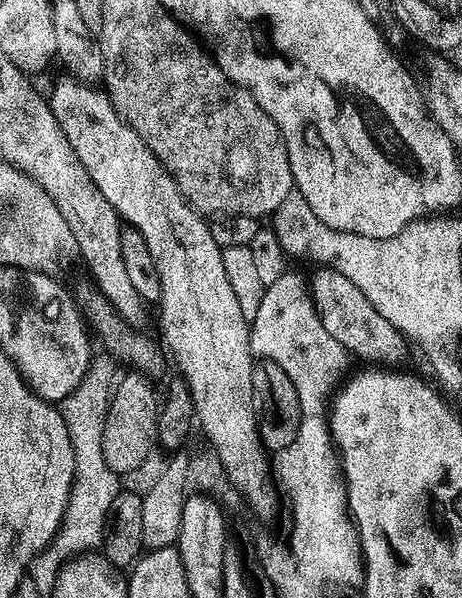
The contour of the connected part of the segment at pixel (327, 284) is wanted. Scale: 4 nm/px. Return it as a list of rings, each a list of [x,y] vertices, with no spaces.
[[[319,267],[314,271],[316,273],[311,277],[311,285],[309,281],[309,300],[325,331],[329,331],[329,335],[333,335],[333,339],[337,339],[337,343],[341,343],[348,354],[356,353],[363,363],[378,363],[383,367],[398,366],[395,364],[406,355],[409,345],[397,327],[393,327],[385,315],[380,315],[377,307],[373,307],[373,303],[361,295],[358,287],[345,279],[345,275],[330,267]]]

